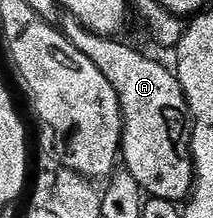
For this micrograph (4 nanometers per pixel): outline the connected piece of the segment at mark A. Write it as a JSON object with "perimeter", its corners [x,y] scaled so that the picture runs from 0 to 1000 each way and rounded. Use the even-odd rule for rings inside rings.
{"perimeter":[[[300,73],[286,142],[531,381],[577,514],[568,739],[587,789],[624,803],[695,908],[873,927],[915,839],[915,734],[897,725],[897,573],[878,459],[836,349],[746,280],[685,261],[577,179],[479,170],[418,142],[362,87]]]}

